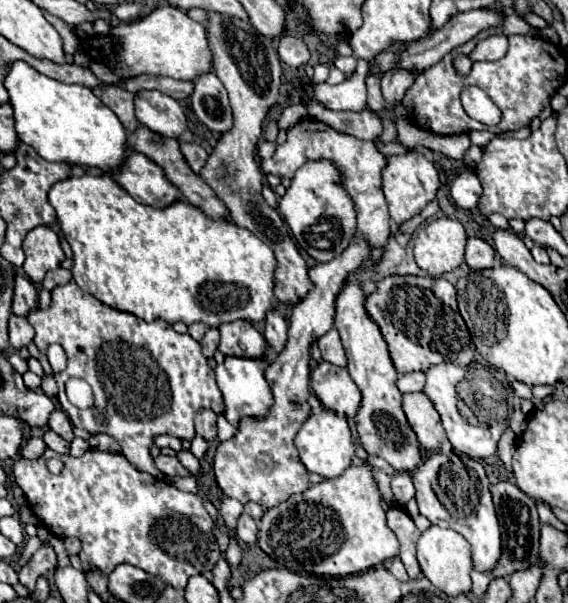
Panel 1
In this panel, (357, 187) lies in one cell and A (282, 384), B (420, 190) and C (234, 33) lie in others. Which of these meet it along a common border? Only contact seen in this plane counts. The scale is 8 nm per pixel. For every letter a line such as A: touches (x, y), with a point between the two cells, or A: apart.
A: touches (368, 244)
B: touches (383, 192)
C: touches (261, 168)

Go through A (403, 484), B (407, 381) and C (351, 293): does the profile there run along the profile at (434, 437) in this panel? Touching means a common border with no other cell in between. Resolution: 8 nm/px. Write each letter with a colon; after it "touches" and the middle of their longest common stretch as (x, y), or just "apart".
A: apart
B: touches (412, 391)
C: touches (409, 424)

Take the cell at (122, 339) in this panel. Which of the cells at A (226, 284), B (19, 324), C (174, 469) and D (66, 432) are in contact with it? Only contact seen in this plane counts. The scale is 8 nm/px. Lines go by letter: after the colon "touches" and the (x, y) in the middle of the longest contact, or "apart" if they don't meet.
A: touches (117, 308)
B: touches (31, 327)
C: touches (158, 469)
D: touches (66, 414)

